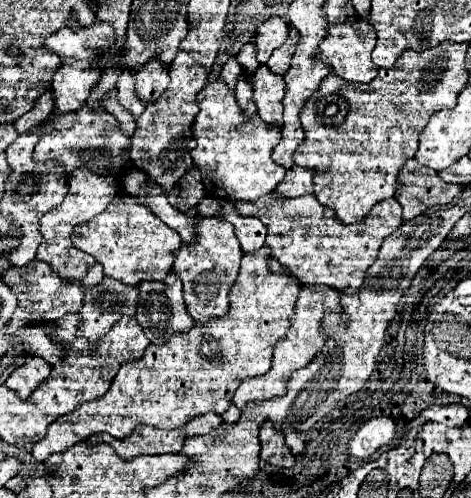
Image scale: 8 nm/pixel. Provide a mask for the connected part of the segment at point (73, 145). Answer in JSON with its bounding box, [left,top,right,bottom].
[33,106,131,176]

